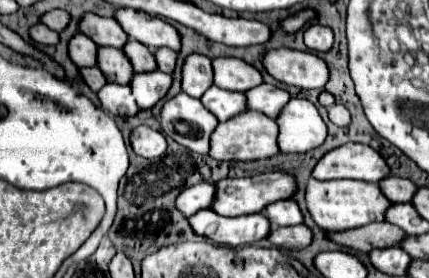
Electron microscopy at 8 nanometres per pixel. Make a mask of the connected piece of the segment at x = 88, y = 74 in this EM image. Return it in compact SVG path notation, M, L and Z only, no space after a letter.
M86 67L86 69L80 69L80 75L82 75L84 83L86 83L94 93L96 93L98 89L102 89L104 83L106 83L106 77L102 75L102 71L100 71L98 67Z

